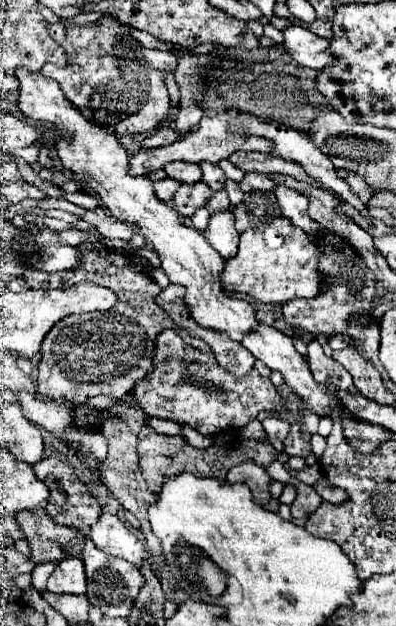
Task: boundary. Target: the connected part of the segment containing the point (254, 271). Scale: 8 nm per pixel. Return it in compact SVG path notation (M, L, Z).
M276 218L264 230L248 228L240 234L238 254L228 258L222 272L222 288L234 294L248 294L260 302L284 304L294 298L314 298L322 288L318 272L318 250L304 230L298 230L290 220Z

